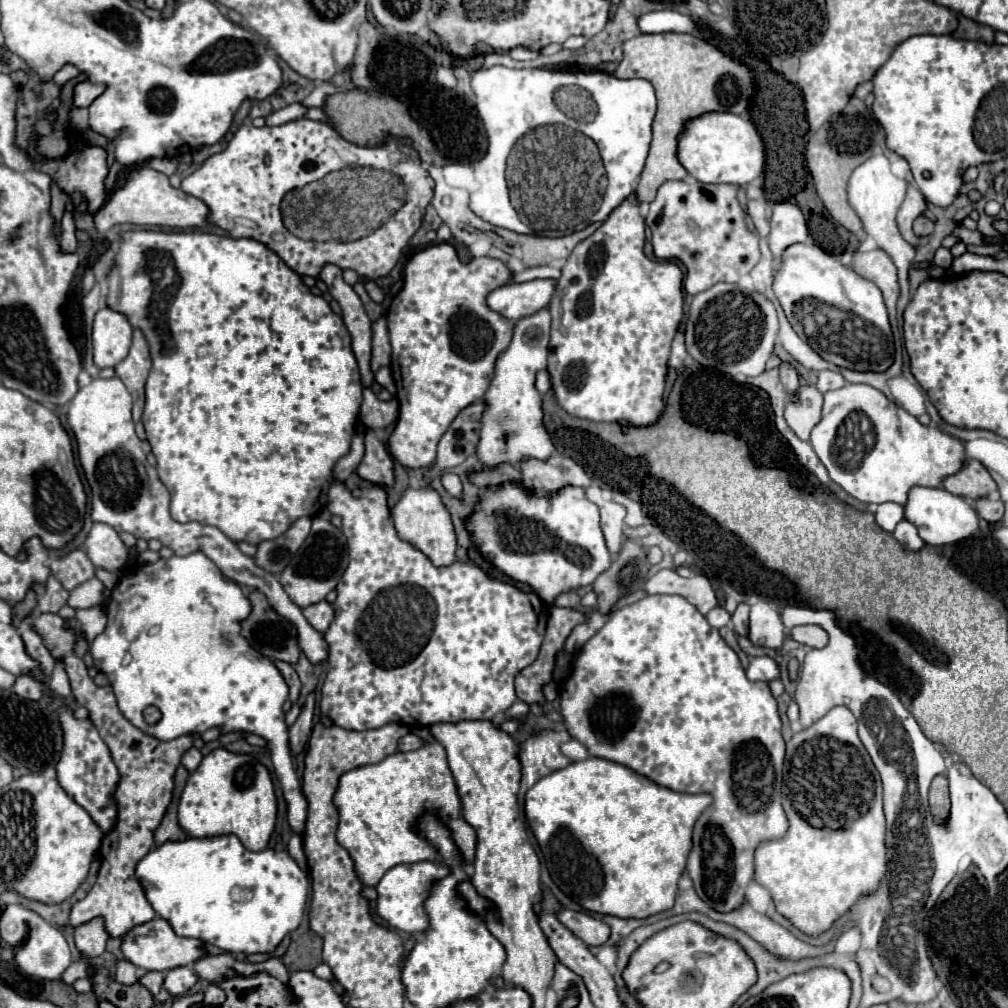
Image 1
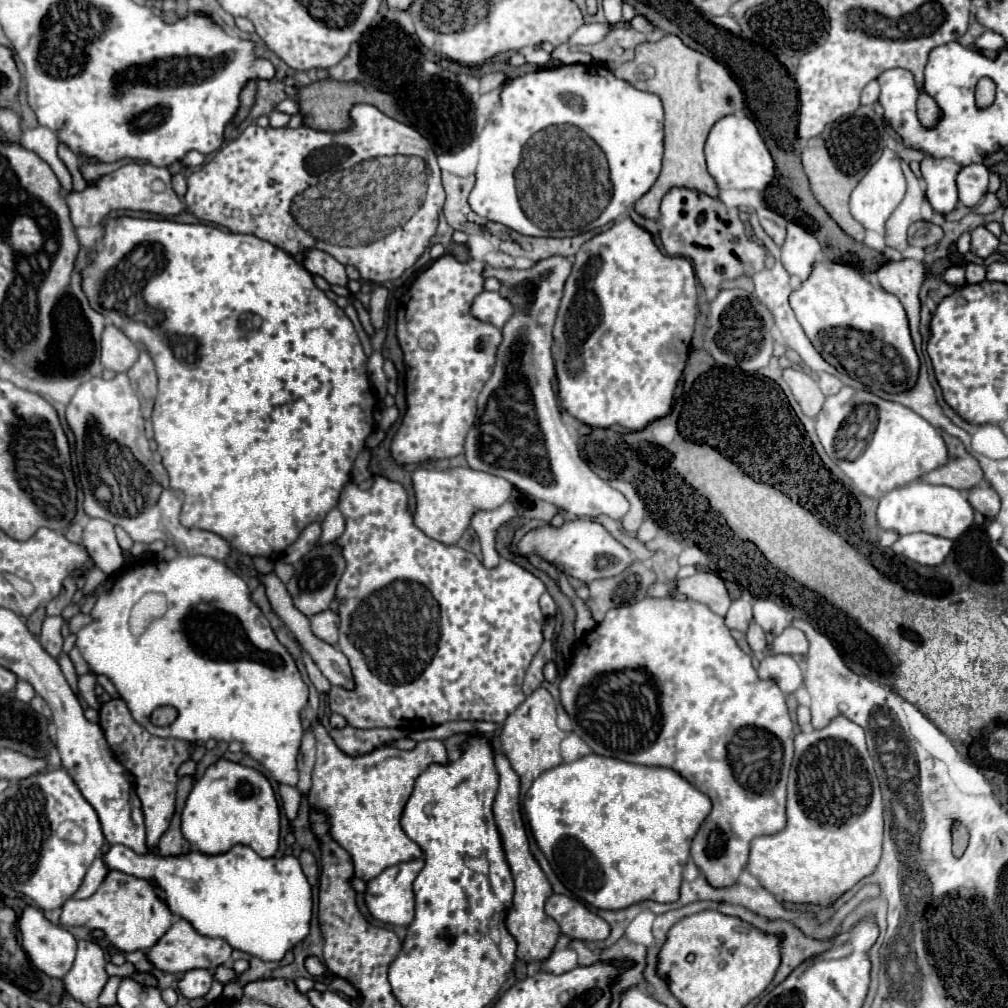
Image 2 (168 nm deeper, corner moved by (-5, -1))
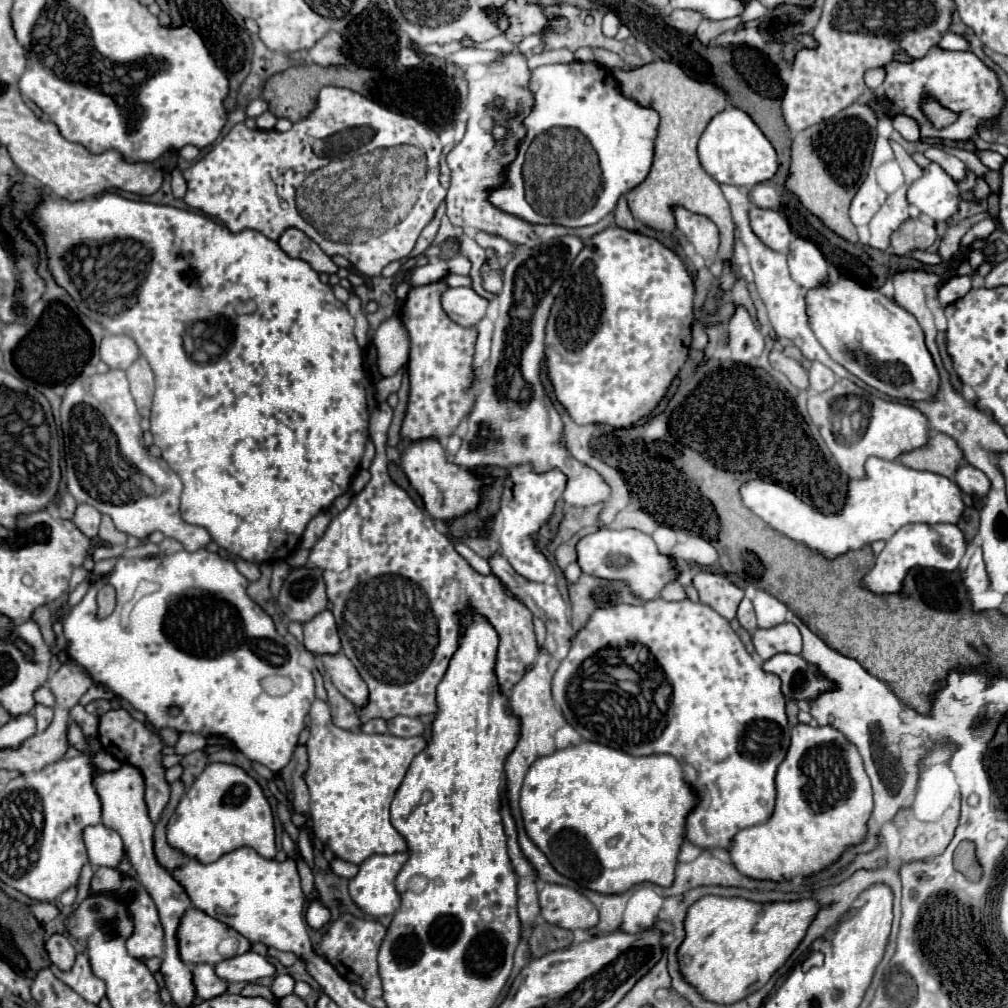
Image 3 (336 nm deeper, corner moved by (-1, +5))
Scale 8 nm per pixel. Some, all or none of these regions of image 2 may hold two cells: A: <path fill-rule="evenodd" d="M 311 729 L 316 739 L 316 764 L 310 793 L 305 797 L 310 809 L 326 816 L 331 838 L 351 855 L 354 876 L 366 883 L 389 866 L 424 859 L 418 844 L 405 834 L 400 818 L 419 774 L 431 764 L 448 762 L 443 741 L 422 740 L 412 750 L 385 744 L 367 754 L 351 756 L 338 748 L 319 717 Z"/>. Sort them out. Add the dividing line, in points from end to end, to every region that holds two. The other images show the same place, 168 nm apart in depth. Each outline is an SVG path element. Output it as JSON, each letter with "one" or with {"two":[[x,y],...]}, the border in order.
{"A":"one"}

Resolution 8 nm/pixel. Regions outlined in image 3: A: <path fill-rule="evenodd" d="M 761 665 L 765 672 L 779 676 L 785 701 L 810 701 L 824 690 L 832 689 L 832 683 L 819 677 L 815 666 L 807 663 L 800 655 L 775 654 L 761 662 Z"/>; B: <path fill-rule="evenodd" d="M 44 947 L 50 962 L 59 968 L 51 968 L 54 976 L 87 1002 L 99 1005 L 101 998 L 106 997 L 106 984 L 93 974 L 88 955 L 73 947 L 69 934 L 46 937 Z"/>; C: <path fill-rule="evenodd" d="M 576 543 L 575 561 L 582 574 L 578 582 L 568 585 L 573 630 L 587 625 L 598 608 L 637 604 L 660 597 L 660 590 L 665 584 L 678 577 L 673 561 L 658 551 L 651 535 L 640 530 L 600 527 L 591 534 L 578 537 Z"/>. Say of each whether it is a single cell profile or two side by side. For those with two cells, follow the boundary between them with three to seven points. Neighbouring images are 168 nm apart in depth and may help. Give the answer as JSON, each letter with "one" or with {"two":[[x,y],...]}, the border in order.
{"A":"one","B":{"two":[[79,951],[68,969],[59,970]]},"C":{"two":[[582,573],[606,579],[618,578],[624,581],[643,601]]}}

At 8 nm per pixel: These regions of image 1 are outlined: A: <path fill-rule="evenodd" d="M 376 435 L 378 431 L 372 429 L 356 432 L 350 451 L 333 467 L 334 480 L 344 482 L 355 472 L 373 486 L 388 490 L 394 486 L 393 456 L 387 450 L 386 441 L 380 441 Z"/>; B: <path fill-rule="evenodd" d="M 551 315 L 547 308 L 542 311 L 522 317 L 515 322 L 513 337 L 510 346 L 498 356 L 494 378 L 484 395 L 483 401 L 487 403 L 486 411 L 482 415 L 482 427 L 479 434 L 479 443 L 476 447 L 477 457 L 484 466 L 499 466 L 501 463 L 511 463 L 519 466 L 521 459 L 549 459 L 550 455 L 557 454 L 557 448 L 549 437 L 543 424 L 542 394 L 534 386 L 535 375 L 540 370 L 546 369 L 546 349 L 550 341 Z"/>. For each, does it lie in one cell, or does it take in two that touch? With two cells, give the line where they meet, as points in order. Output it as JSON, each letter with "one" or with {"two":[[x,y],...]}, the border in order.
{"A":{"two":[[363,433],[364,452],[355,466],[355,471]]},"B":"one"}

